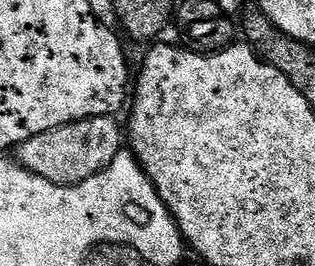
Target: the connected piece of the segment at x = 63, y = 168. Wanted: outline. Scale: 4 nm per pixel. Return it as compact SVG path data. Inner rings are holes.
M114 117L86 118L41 132L18 147L18 161L32 174L41 176L58 186L75 186L89 180L94 174L104 173L119 154L119 145L125 138L119 135Z

